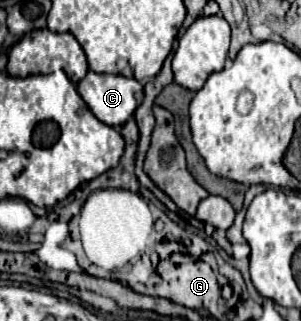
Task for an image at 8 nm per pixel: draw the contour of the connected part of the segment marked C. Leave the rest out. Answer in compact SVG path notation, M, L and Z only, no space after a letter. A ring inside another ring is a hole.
M89 71L77 85L77 91L93 115L109 127L123 125L143 101L143 85L123 75Z

